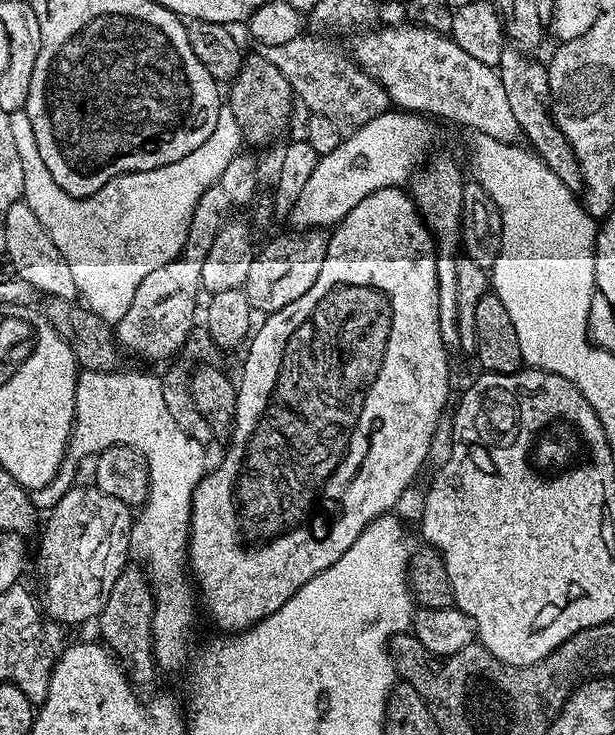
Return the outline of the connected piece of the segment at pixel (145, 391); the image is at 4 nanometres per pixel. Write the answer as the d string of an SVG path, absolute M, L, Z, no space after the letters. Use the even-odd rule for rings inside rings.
M81 371L77 375L76 422L72 426L68 447L74 450L84 440L104 440L100 442L137 448L146 458L150 470L148 501L135 517L128 547L131 559L146 569L156 600L152 626L155 662L161 669L180 668L188 656L188 635L196 620L196 604L198 608L198 596L185 565L188 563L192 495L200 479L206 475L206 448L190 438L190 434L174 422L170 410L166 410L161 377L151 376L148 372L120 371Z

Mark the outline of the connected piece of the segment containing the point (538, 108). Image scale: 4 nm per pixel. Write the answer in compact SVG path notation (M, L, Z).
M505 46L502 50L502 58L498 65L498 71L502 78L502 87L506 90L506 98L510 101L510 110L514 119L518 121L523 139L530 145L531 151L540 157L541 162L562 182L573 190L581 187L580 167L576 162L576 155L562 130L558 130L556 123L552 121L550 101L548 98L548 69L543 63L532 60L529 53L520 51L519 48Z

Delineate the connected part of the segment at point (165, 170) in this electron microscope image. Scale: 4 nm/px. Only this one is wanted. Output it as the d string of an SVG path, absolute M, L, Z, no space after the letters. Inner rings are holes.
M222 106L218 110L218 126L214 126L214 134L210 134L210 138L206 138L206 142L202 142L198 150L186 154L186 158L171 160L166 166L158 166L145 172L127 172L124 176L116 176L106 182L106 186L102 186L102 190L92 196L78 197L66 194L66 190L62 190L62 186L58 186L58 182L50 178L46 162L42 162L42 154L38 154L38 142L34 142L34 130L30 130L27 112L10 112L8 117L14 147L22 161L23 203L28 204L30 210L34 210L38 222L42 222L42 226L48 231L62 258L70 262L70 271L74 274L74 282L83 303L91 312L109 322L118 321L122 314L126 314L130 302L134 302L134 290L142 286L142 278L146 278L150 270L158 270L158 266L166 266L166 262L175 260L180 255L198 198L202 198L206 189L220 177L222 170L230 166L230 162L244 144L242 130L238 130L238 118L234 118L234 110Z

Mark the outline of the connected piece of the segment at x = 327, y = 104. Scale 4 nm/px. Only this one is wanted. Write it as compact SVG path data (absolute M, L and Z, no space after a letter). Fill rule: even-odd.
M301 34L298 38L290 38L290 42L281 44L262 44L258 48L259 55L266 58L266 62L278 66L279 72L286 77L286 82L290 82L293 97L300 100L308 107L311 114L322 114L322 118L330 118L334 126L338 126L341 134L347 134L366 126L370 118L378 118L378 114L389 111L390 101L388 92L370 74L366 74L355 60L344 56L332 44L327 44L324 40L319 40L316 36Z

